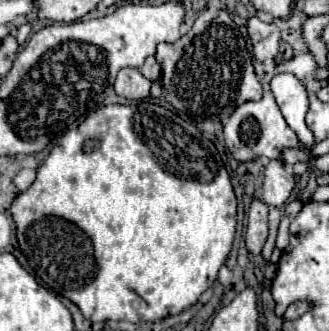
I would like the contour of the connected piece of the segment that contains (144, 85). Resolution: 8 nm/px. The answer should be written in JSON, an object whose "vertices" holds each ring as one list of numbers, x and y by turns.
{"vertices":[[122,68,116,76,114,90,118,96,124,96,128,100,144,100,150,96,152,82,142,76,138,68]]}

